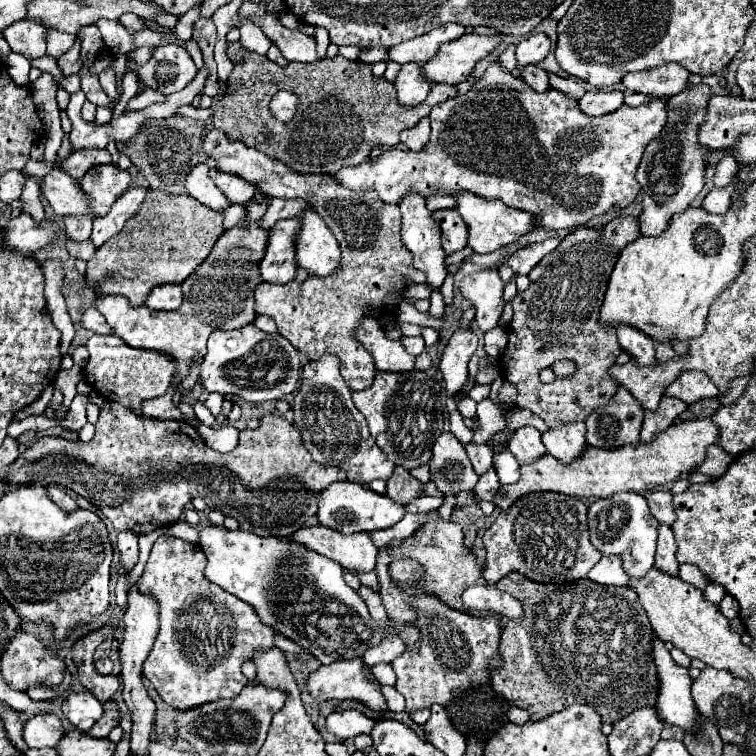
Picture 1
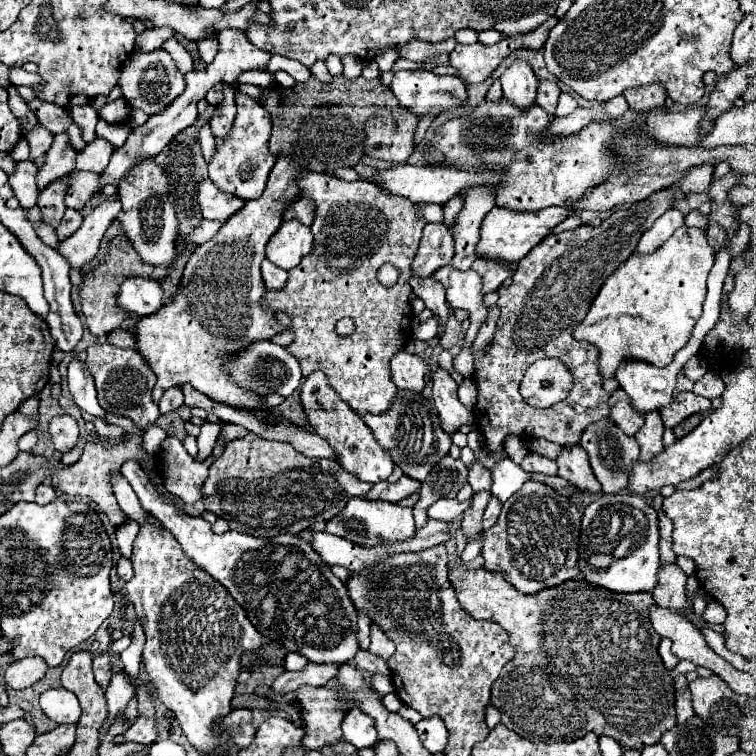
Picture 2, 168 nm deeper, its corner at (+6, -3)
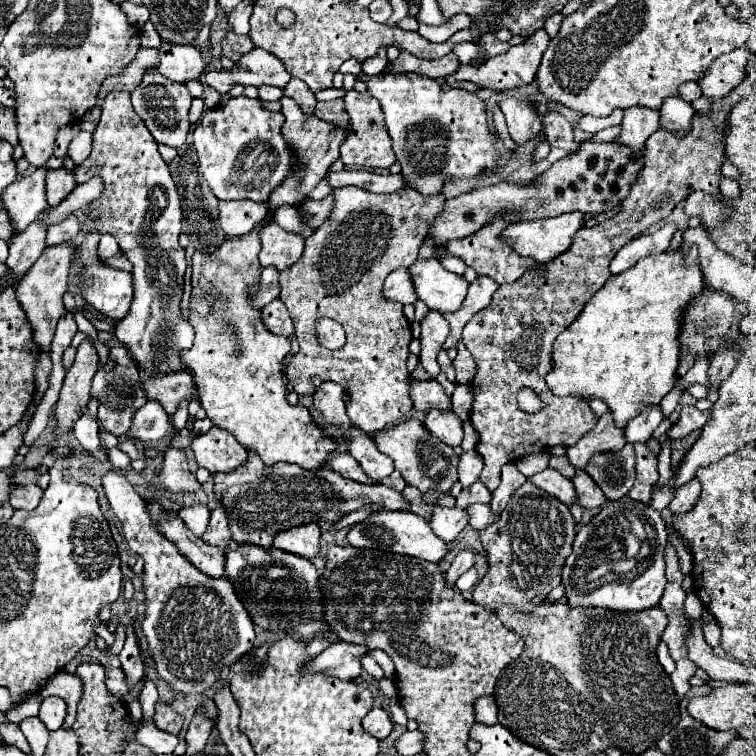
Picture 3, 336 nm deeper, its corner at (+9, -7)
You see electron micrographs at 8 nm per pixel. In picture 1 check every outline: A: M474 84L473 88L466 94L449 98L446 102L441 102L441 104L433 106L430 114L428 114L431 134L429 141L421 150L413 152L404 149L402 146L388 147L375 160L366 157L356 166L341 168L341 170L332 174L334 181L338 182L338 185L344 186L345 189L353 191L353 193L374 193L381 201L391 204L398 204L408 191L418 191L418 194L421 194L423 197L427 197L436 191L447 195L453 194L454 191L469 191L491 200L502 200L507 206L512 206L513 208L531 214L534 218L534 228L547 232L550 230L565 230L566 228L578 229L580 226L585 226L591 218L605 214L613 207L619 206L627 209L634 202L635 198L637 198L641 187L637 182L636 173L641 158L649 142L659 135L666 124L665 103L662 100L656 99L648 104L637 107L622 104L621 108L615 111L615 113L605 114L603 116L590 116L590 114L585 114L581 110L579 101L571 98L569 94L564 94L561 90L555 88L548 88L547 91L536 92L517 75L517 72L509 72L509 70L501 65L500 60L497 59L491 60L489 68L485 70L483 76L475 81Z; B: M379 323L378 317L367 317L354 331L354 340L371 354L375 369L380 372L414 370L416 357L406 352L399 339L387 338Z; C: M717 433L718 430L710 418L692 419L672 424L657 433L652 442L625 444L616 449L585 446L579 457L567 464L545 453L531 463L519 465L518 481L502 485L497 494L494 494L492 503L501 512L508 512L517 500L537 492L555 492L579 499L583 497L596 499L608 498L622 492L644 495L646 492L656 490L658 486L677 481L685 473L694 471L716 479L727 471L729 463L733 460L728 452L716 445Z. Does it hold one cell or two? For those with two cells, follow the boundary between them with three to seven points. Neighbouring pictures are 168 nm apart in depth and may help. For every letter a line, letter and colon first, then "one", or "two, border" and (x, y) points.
A: one
B: one
C: two, border (715, 445), (712, 444), (705, 450), (704, 458), (695, 467), (696, 470)

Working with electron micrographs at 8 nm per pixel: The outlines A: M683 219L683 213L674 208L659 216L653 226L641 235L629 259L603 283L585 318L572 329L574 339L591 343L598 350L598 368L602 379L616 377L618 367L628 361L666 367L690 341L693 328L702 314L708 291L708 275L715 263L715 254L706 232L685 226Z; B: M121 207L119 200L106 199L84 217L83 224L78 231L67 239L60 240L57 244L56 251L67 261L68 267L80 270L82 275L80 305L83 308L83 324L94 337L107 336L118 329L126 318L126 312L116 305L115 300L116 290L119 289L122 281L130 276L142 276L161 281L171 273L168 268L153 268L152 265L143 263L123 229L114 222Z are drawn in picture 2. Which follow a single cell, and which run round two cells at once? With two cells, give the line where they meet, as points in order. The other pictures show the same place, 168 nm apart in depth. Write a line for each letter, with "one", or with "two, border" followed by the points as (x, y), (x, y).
A: two, border (684, 224), (653, 252), (631, 254)
B: two, border (114, 223), (102, 236), (96, 254), (79, 269)

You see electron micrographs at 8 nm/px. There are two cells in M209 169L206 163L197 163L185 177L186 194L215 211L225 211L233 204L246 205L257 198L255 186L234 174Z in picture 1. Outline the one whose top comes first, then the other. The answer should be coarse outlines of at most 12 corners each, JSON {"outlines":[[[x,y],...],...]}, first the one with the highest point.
{"outlines":[[[206,163],[185,177],[186,194],[215,211],[232,204],[215,186]],[[211,170],[232,205],[257,198],[256,187],[234,174]]]}

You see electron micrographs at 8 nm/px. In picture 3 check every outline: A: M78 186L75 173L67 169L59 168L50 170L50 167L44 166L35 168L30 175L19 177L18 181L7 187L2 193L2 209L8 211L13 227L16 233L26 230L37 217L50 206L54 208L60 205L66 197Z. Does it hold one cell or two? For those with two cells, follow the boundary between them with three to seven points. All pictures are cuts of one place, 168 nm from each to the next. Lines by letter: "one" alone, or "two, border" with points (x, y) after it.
A: two, border (51, 170), (44, 177), (44, 196), (49, 205)

